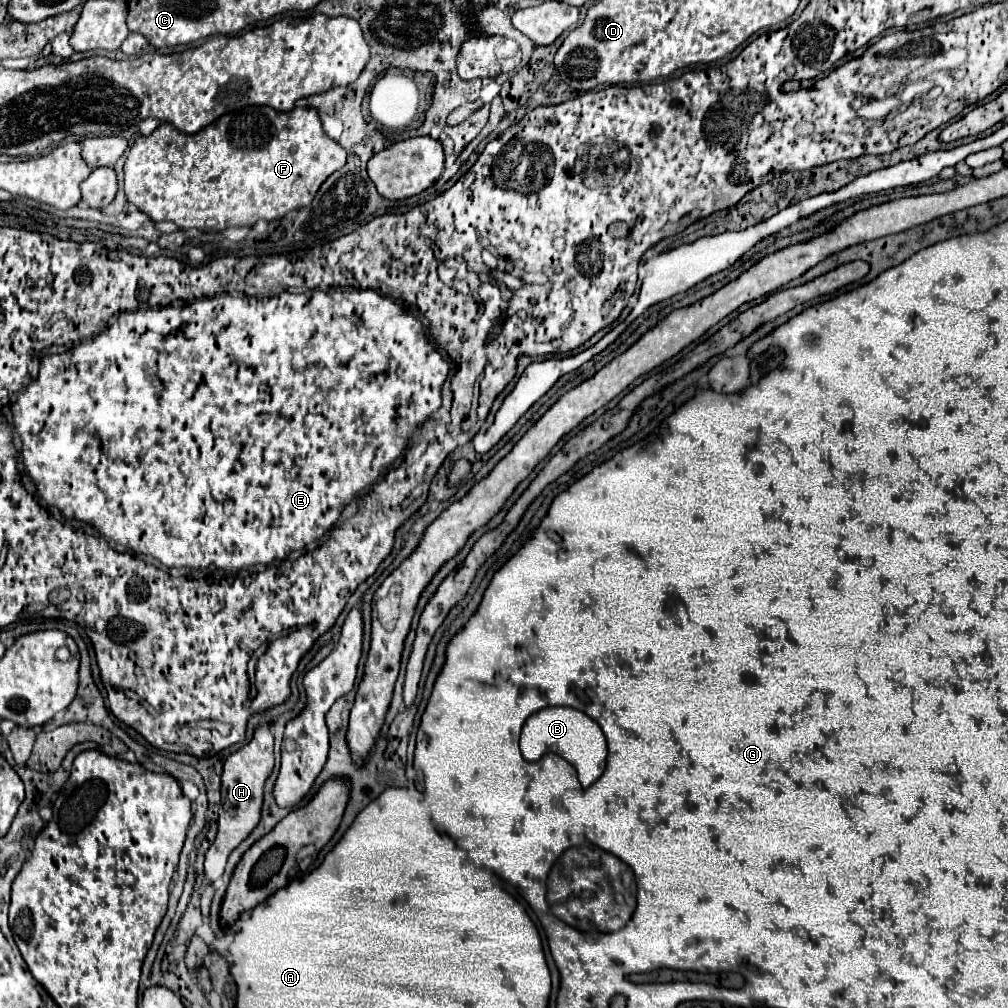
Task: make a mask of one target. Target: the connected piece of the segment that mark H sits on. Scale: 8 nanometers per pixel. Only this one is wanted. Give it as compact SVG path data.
M259 726L249 744L235 750L223 766L221 774L221 812L219 812L219 832L215 842L205 854L205 878L213 884L223 876L227 856L253 832L261 818L263 804L263 784L273 770L273 734L269 726Z

